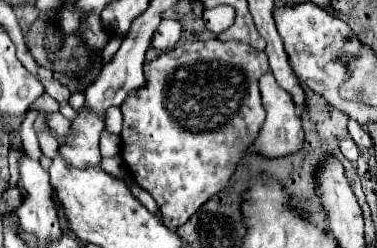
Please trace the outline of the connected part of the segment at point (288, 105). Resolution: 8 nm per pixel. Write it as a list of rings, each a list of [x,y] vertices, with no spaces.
[[[264,73],[260,79],[260,93],[262,93],[262,101],[264,101],[264,109],[266,109],[266,121],[262,127],[260,137],[254,143],[254,149],[260,151],[266,157],[284,157],[288,153],[294,153],[302,147],[304,143],[304,131],[300,125],[300,117],[296,115],[294,109],[294,101],[290,97],[290,93],[286,93],[276,79],[272,77],[272,73]]]

